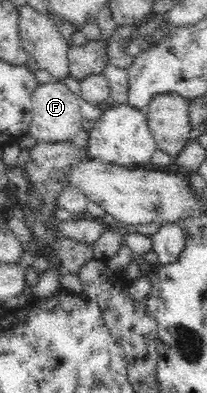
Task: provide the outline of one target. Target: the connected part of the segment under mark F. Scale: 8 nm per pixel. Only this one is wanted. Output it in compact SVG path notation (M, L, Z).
M62 81L39 84L32 93L32 119L26 131L37 142L68 141L82 129L83 115L79 107L81 97L73 94Z

